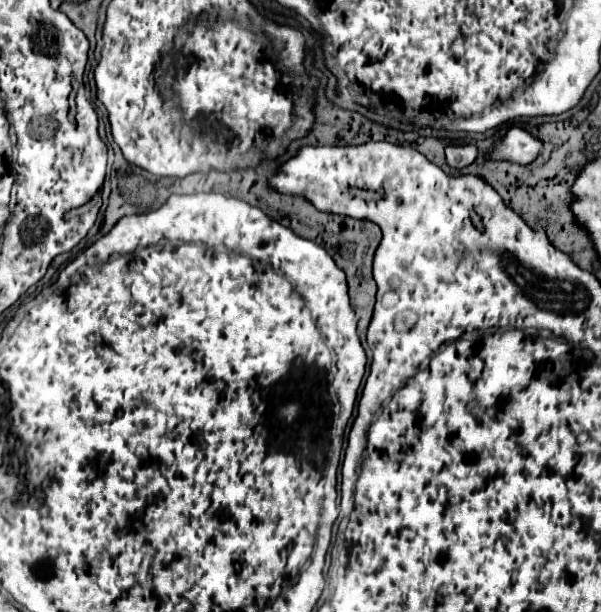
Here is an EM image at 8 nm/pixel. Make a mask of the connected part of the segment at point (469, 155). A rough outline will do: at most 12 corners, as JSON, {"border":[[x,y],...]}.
{"border":[[448,145],[446,163],[468,167],[478,157],[476,145]]}

